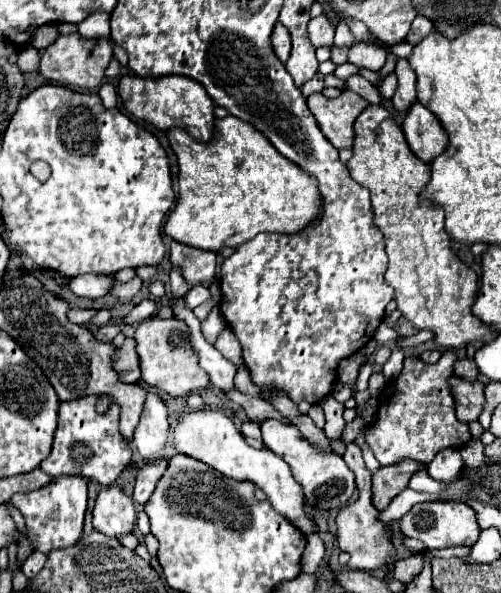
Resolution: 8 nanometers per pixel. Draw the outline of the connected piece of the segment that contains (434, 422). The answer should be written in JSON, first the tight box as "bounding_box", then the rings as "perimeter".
{"bounding_box":[364,350,470,466],"perimeter":[[[446,350],[436,364],[424,364],[420,358],[406,358],[402,374],[386,384],[386,402],[382,404],[380,392],[380,406],[376,412],[376,422],[368,426],[368,434],[364,436],[372,454],[380,462],[380,466],[396,464],[404,458],[412,458],[418,462],[432,462],[432,458],[448,446],[462,446],[470,440],[468,426],[456,420],[454,414],[454,400],[450,378],[454,374],[456,356],[452,350]]]}

